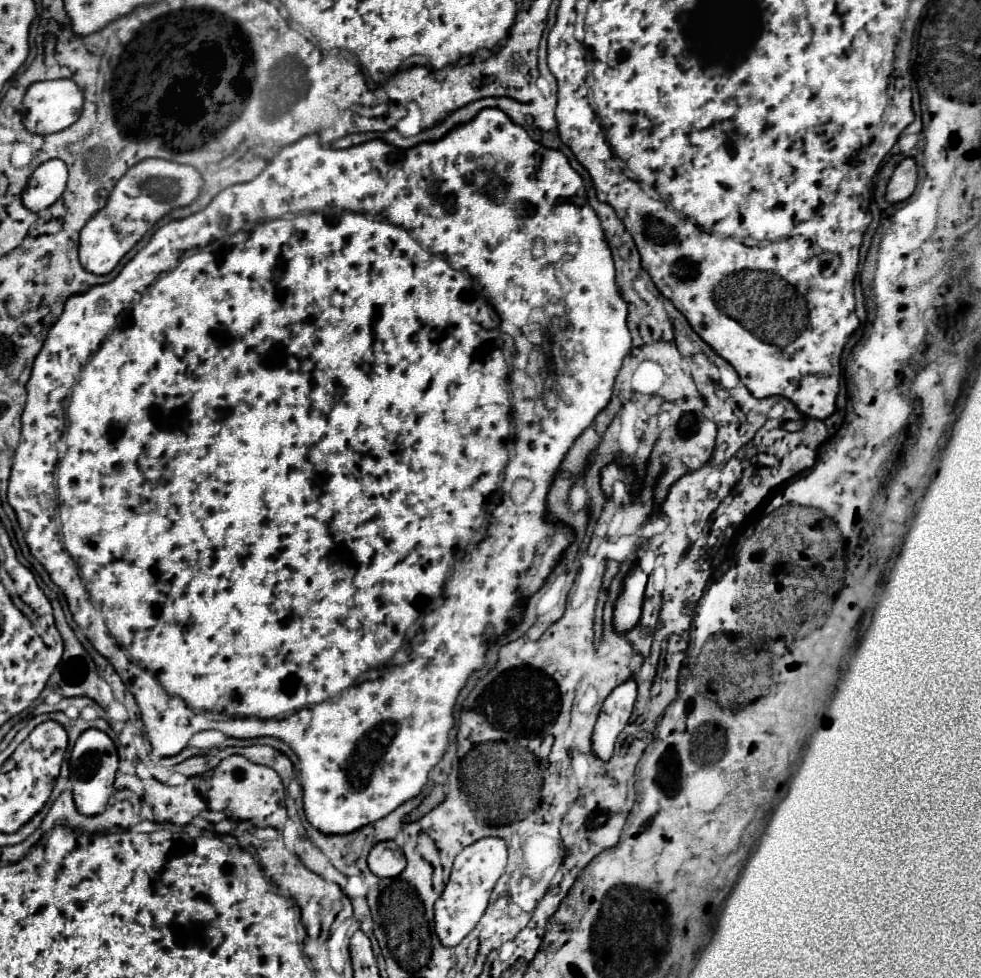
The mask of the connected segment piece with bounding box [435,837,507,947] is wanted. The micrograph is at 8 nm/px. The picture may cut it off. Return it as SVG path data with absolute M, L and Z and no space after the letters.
M497 837L479 839L455 857L451 879L441 897L435 901L435 931L445 947L455 947L457 943L461 943L479 923L487 909L493 885L497 883L501 873L505 873L505 865L507 847L505 841Z

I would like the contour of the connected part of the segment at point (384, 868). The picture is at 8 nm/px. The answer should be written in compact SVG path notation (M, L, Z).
M381 841L369 853L369 869L377 877L397 877L405 869L403 849L395 841Z

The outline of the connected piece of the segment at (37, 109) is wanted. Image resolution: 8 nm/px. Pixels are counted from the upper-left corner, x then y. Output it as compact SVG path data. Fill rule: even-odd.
M55 79L55 81L37 81L33 83L23 97L23 125L27 131L37 135L49 135L63 131L73 125L83 107L83 95L79 87L71 79Z

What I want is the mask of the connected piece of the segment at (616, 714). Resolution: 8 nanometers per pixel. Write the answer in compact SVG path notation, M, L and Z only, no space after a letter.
M627 679L625 683L617 685L605 699L591 737L593 755L599 757L601 761L609 761L609 757L613 755L615 739L619 737L619 733L623 731L631 717L635 697L637 685L633 679Z

